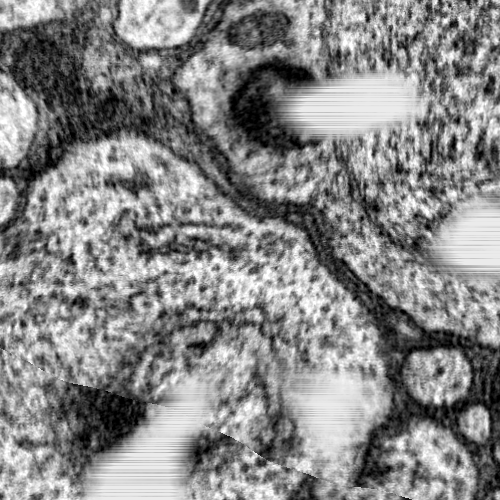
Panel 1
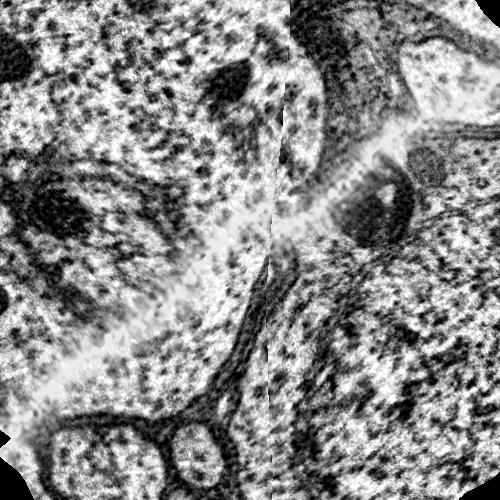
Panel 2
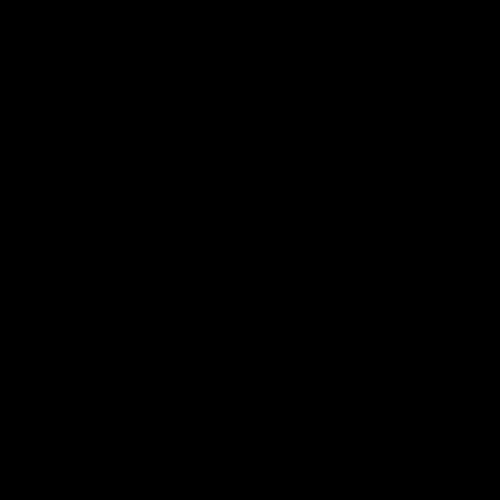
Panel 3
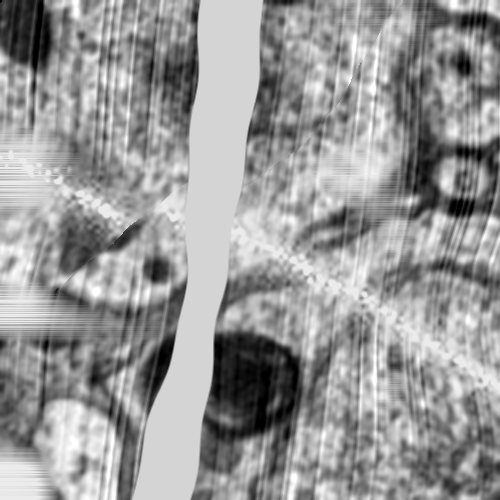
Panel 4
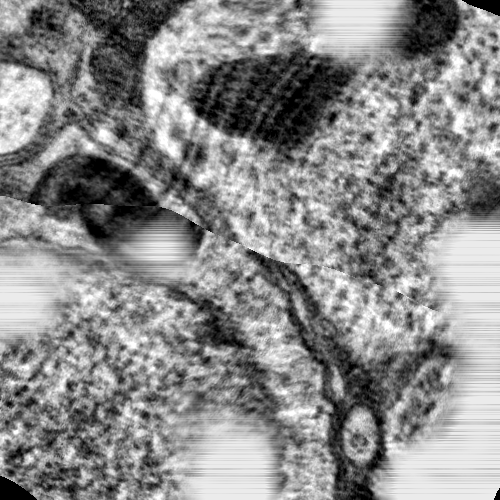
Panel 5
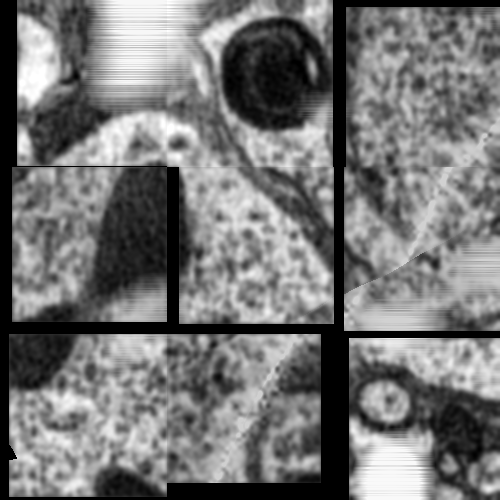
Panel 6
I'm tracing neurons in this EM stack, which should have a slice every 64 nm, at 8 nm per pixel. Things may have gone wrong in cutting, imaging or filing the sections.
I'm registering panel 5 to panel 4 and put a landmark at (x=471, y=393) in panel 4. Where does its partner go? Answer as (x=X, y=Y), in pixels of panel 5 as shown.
(x=132, y=465)

